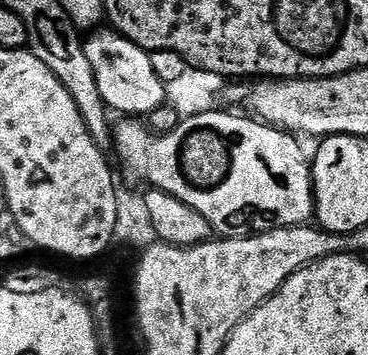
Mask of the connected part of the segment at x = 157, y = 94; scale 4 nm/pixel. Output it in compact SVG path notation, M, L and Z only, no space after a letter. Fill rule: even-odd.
M114 28L96 29L83 42L83 51L89 60L89 68L93 68L93 76L97 80L97 92L101 92L101 100L108 111L119 113L119 116L146 116L153 112L153 108L161 108L168 101L168 87L159 79L157 72L153 72L153 60L150 53L143 50L133 40L129 40Z

